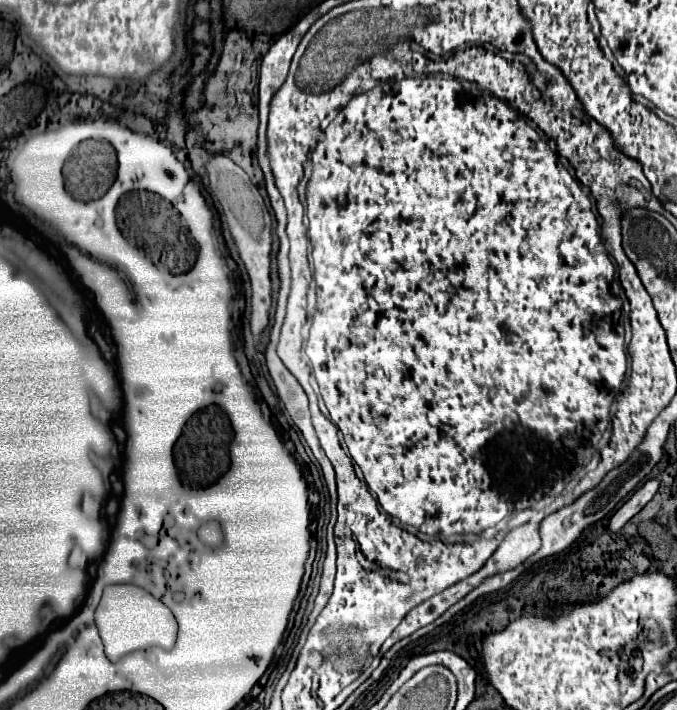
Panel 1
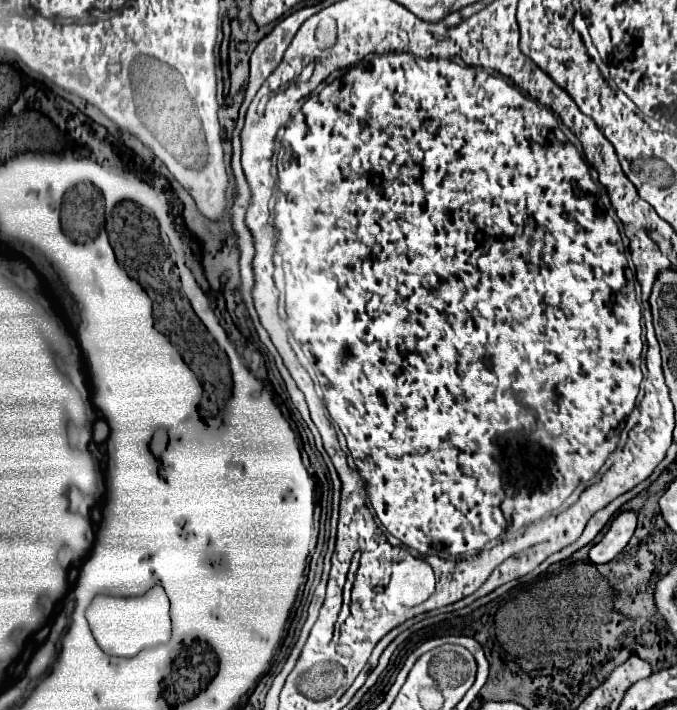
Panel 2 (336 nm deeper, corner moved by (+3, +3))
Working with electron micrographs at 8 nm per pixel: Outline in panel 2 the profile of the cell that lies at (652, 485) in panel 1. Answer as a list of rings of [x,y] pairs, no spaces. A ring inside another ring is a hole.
[[[624,511],[624,513],[620,513],[620,515],[612,521],[612,525],[610,525],[610,529],[606,531],[606,535],[602,537],[602,541],[596,543],[596,545],[590,549],[590,553],[588,553],[590,561],[592,561],[594,565],[604,565],[604,563],[612,561],[612,559],[628,545],[634,529],[636,529],[636,513],[634,513],[634,511]]]

